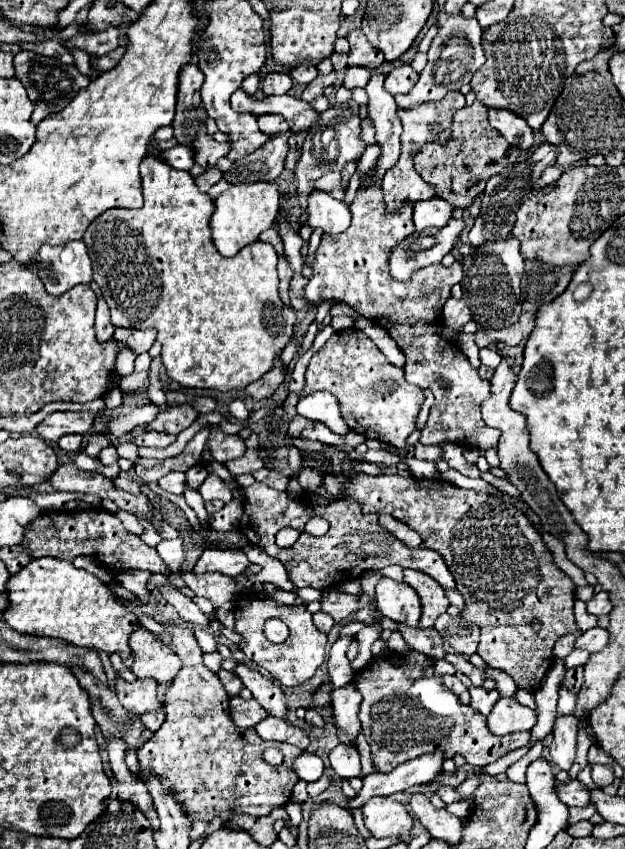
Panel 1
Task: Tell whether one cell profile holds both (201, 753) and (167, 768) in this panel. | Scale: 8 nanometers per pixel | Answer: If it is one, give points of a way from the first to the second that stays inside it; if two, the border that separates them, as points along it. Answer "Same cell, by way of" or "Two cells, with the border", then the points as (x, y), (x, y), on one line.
Same cell, by way of (184, 761)

